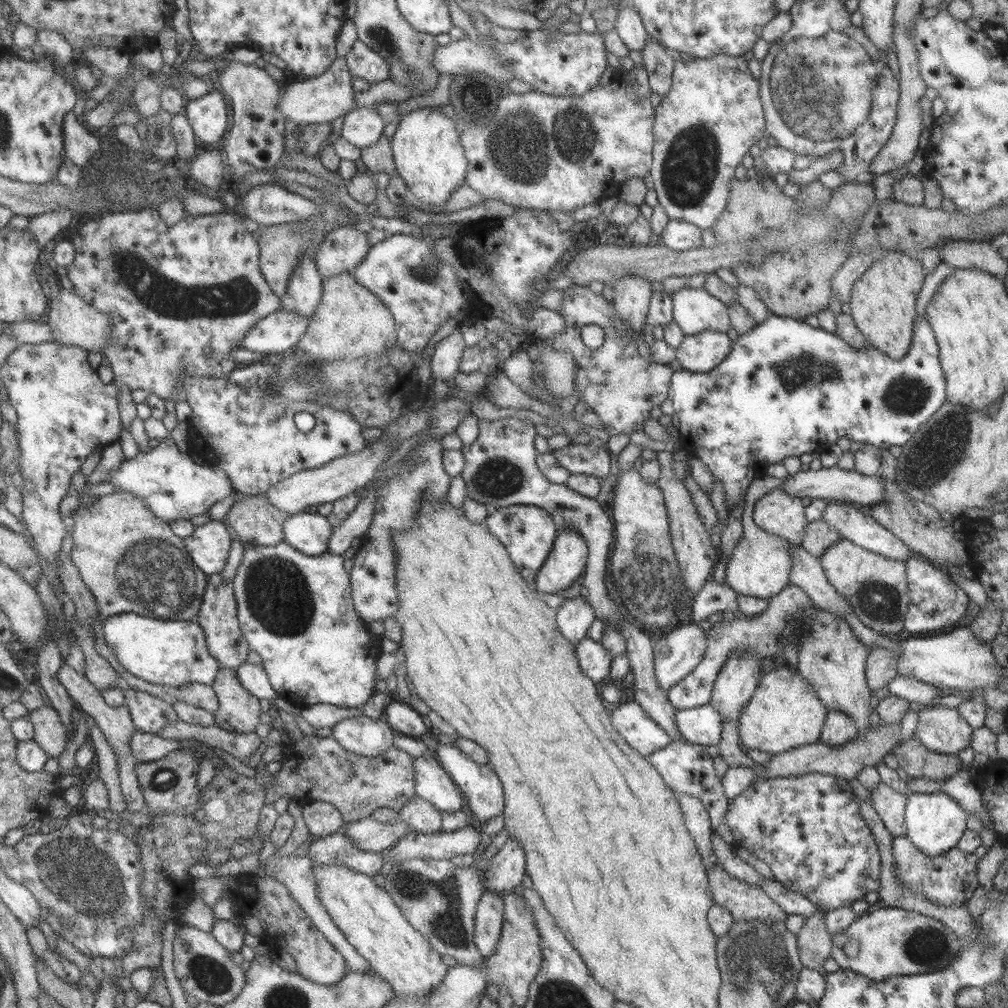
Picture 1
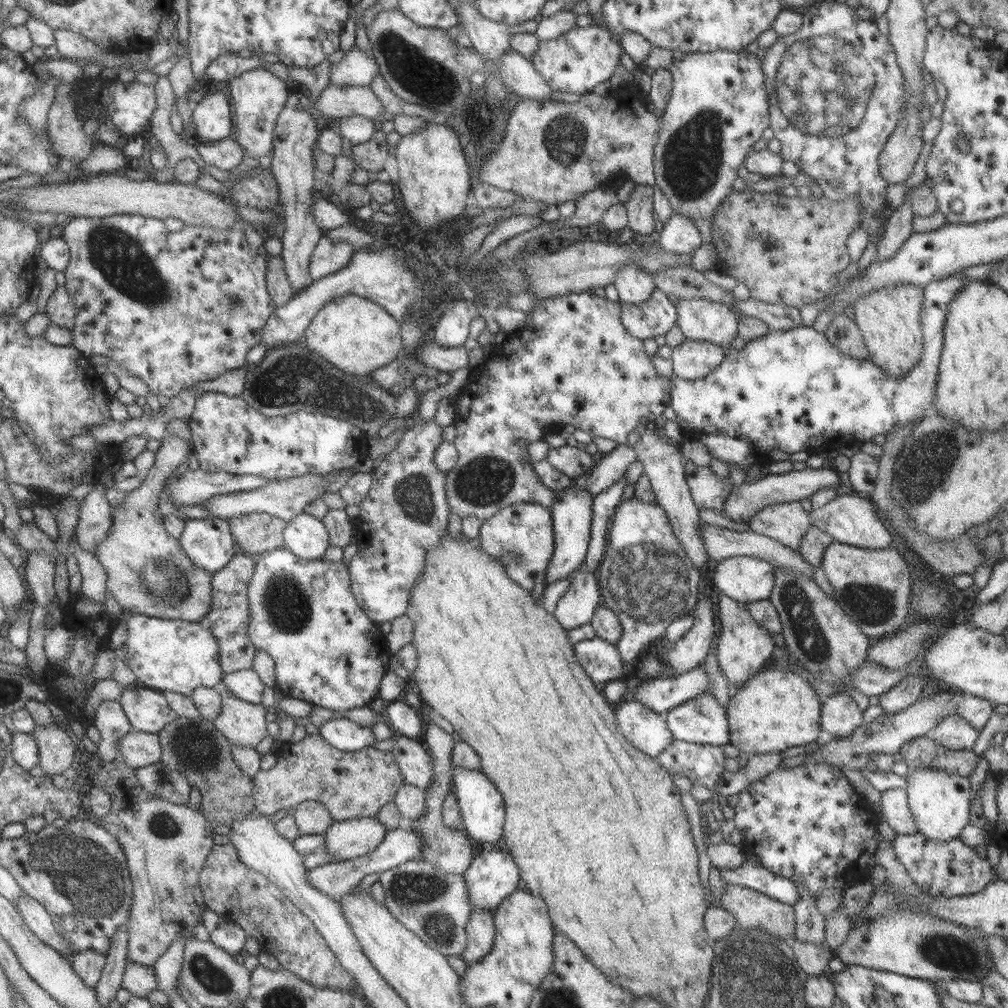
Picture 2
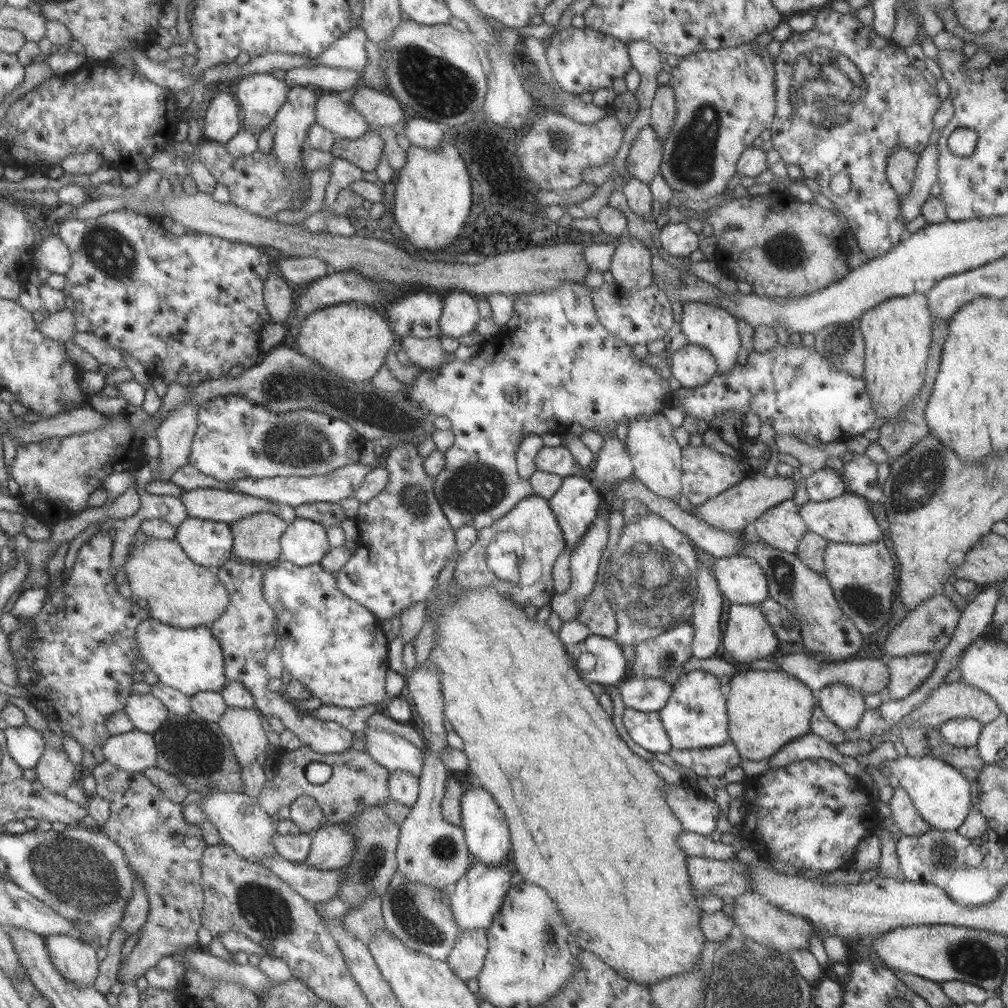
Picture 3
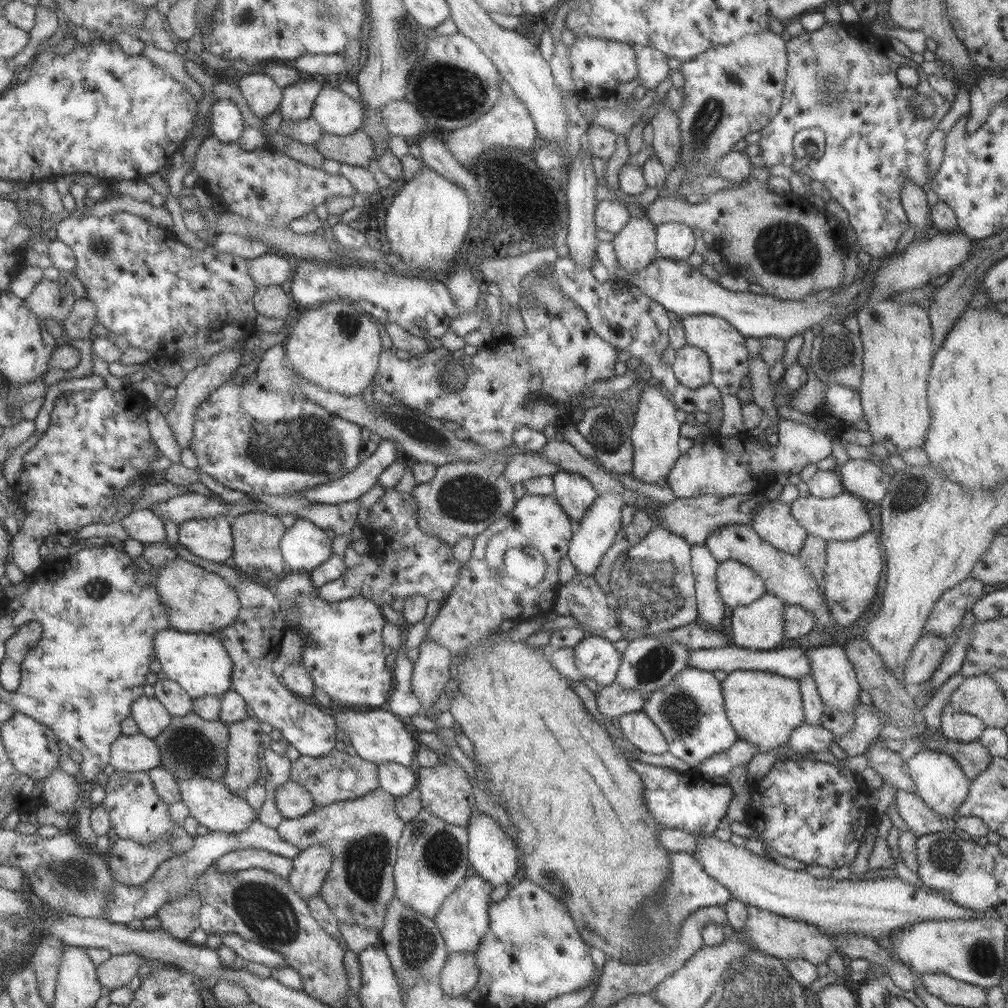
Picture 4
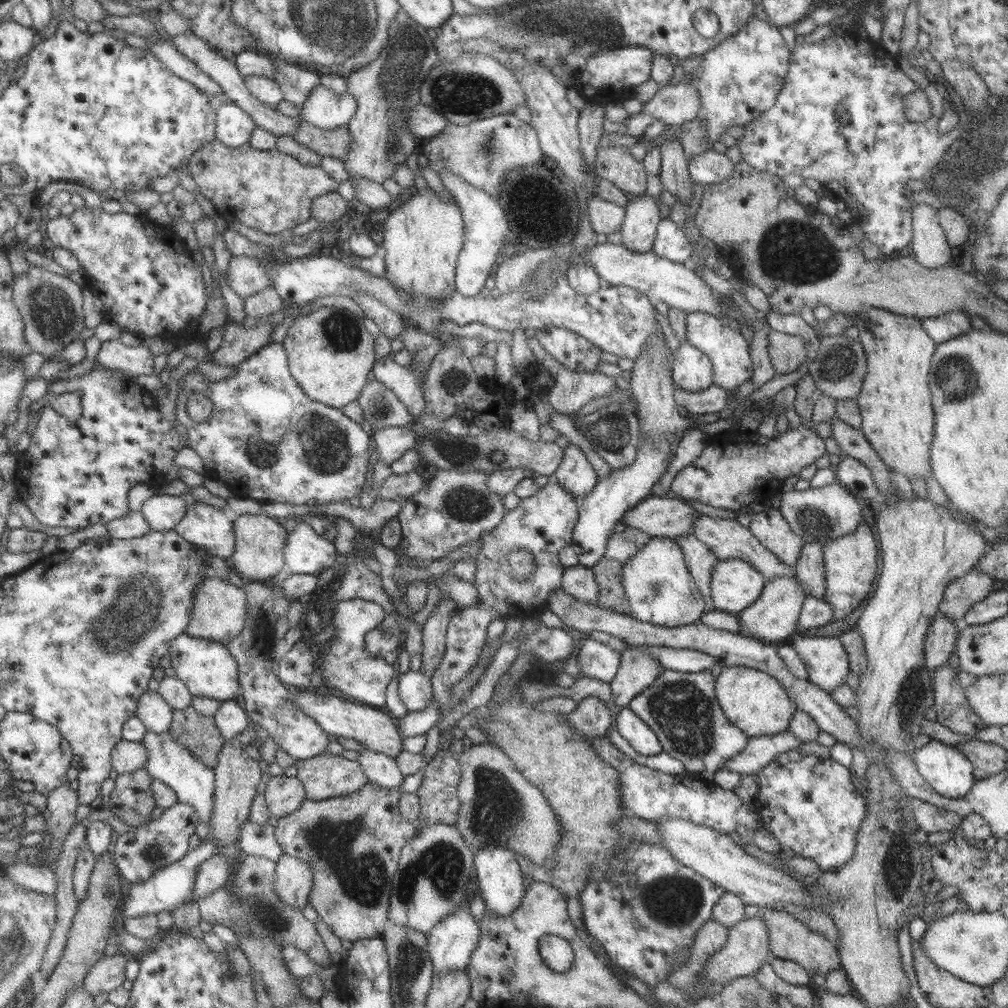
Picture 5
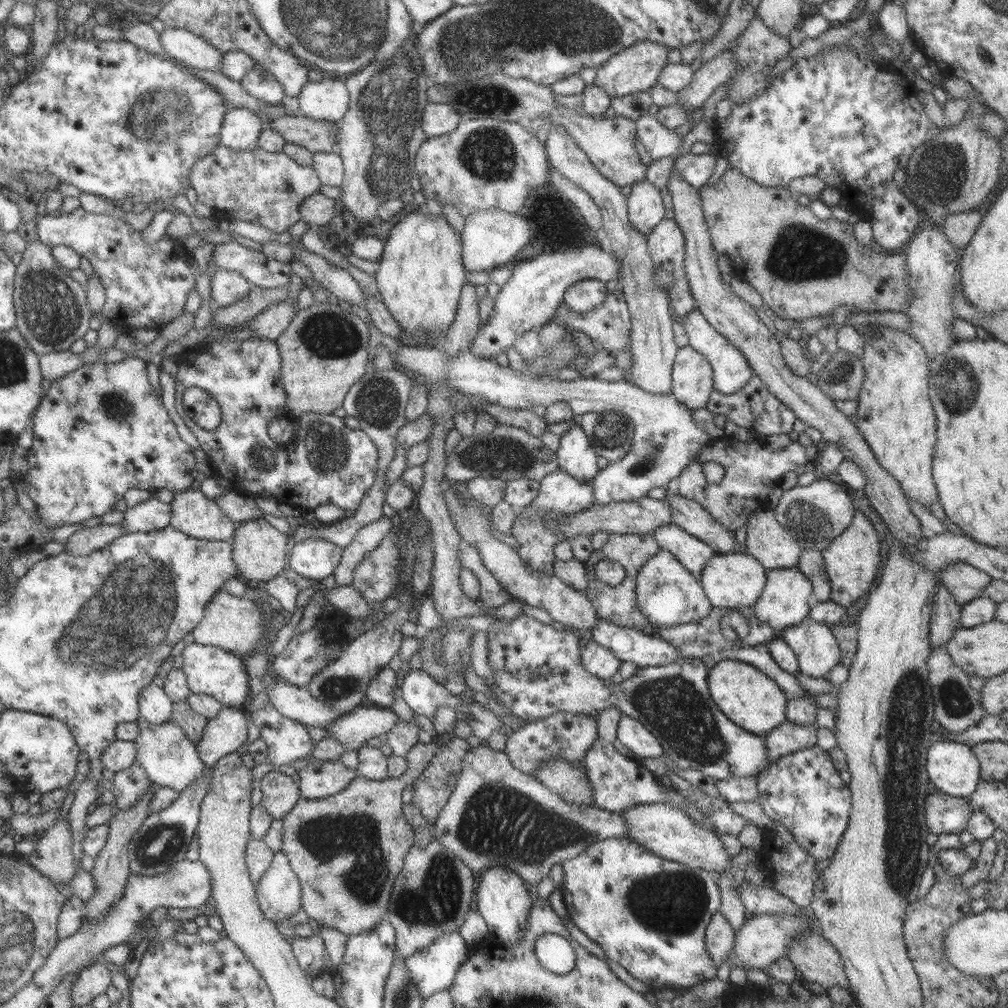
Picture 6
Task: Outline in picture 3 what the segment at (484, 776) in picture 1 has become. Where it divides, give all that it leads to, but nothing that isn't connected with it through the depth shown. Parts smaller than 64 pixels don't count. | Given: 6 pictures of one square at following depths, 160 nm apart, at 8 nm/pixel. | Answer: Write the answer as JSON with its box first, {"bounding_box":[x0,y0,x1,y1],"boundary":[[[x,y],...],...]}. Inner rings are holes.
{"bounding_box":[459,785,511,867],"boundary":[[[466,785],[459,806],[462,816],[460,827],[464,830],[464,841],[470,857],[487,866],[499,867],[506,864],[511,850],[508,824],[503,811],[497,807],[491,795],[480,785]]]}

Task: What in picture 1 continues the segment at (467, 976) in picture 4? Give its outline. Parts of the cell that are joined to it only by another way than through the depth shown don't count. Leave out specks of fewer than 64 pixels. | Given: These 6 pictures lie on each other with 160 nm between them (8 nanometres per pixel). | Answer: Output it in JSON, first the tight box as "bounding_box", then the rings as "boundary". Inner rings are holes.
{"bounding_box":[473,890,503,957],"boundary":[[[490,890],[484,891],[474,914],[473,937],[473,942],[483,957],[494,953],[503,922],[502,910],[502,895],[493,894]]]}

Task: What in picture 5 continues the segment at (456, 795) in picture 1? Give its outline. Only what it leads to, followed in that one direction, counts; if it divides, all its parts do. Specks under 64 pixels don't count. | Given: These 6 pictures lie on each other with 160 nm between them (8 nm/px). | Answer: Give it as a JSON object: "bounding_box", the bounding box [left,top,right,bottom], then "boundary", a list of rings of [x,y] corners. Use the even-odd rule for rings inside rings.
{"bounding_box":[290,689,403,758],"boundary":[[[291,689],[290,700],[301,713],[305,714],[305,717],[311,717],[315,720],[315,723],[328,736],[353,738],[354,741],[358,742],[360,748],[364,745],[365,750],[381,752],[381,754],[391,758],[395,758],[399,752],[403,752],[397,720],[386,710],[348,700],[325,690],[313,694],[313,692]]]}

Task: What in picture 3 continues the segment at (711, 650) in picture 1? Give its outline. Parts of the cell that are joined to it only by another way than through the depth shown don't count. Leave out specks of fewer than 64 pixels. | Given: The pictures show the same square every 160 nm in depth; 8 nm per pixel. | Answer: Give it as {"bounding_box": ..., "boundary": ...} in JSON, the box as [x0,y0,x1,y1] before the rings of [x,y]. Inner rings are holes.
{"bounding_box":[617,676,671,712],"boundary":[[[634,676],[617,684],[618,693],[624,708],[637,712],[655,712],[663,708],[671,684],[665,684],[659,678],[641,678]]]}

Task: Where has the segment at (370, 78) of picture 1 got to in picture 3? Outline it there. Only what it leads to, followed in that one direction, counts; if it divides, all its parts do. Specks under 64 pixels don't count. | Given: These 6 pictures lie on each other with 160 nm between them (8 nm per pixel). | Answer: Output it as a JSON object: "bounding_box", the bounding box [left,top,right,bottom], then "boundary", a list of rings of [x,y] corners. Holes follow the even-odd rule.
{"bounding_box":[282,65,361,93],"boundary":[[[313,65],[298,66],[297,68],[289,68],[282,76],[287,84],[306,86],[314,84],[322,90],[329,90],[334,93],[341,90],[355,88],[357,78],[361,72],[354,70],[341,70],[340,68],[329,68],[328,66]]]}

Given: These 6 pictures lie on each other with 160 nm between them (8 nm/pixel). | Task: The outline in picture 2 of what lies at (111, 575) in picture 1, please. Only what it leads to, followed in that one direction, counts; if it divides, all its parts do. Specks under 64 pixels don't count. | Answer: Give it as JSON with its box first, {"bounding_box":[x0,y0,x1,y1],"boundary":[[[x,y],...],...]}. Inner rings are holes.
{"bounding_box":[94,433,211,623],"boundary":[[[165,433],[160,438],[152,467],[142,475],[139,487],[127,492],[125,500],[112,512],[109,534],[96,544],[94,556],[107,574],[106,590],[121,608],[163,620],[198,623],[211,608],[211,574],[195,566],[178,539],[164,531],[161,523],[163,513],[157,510],[159,492],[190,453],[190,443],[176,434]]]}

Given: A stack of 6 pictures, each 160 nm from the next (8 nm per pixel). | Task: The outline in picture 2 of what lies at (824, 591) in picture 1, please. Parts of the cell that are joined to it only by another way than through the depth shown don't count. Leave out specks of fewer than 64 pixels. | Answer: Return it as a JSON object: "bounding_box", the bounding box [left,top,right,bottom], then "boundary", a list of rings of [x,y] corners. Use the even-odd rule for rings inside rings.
{"bounding_box":[698,521,814,579],"boundary":[[[701,521],[701,526],[698,526],[698,533],[700,534],[706,555],[710,560],[719,562],[727,557],[753,556],[766,560],[769,564],[772,564],[773,567],[778,566],[784,569],[791,569],[796,573],[813,579],[812,568],[814,566],[807,564],[800,557],[797,550],[791,550],[775,539],[757,534],[751,530],[738,532],[727,528],[720,528],[719,526],[711,526],[711,524],[706,524],[703,521]]]}

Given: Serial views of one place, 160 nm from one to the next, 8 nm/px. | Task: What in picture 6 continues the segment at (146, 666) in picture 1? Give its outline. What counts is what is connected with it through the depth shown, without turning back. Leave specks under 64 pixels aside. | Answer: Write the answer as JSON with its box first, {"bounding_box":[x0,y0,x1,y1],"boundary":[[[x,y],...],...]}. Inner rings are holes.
{"bounding_box":[182,643,250,707],"boundary":[[[188,643],[182,650],[182,668],[191,693],[207,694],[218,700],[222,706],[236,707],[247,705],[250,686],[244,659],[215,646]]]}

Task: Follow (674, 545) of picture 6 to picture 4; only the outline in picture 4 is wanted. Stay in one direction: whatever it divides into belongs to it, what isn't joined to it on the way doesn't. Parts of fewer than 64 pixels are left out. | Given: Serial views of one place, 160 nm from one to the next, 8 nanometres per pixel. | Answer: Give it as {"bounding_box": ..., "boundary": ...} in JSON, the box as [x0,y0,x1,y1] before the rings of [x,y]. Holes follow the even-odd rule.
{"bounding_box":[690,545,725,631],"boundary":[[[690,545],[690,567],[694,576],[698,624],[719,631],[725,606],[716,585],[718,562],[704,545]]]}

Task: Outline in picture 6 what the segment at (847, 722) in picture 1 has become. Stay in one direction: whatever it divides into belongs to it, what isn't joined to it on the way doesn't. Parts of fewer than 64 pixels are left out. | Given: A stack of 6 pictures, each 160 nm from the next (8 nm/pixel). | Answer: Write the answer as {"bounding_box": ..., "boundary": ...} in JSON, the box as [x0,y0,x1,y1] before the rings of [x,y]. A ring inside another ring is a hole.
{"bounding_box":[777,616,840,679],"boundary":[[[809,616],[805,617],[799,624],[784,628],[777,636],[783,639],[792,653],[795,654],[798,670],[804,675],[817,679],[824,678],[825,674],[840,662],[840,648],[830,631],[830,627],[811,619]]]}

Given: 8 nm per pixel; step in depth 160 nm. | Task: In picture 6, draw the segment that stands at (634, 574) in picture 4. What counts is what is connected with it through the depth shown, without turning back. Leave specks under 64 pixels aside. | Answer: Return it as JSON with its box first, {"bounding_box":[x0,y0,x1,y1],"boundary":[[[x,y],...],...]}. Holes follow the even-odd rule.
{"bounding_box":[635,548,712,628],"boundary":[[[662,548],[638,568],[635,594],[636,605],[643,616],[652,626],[661,628],[699,621],[705,618],[712,608],[700,581],[683,568],[670,552]]]}

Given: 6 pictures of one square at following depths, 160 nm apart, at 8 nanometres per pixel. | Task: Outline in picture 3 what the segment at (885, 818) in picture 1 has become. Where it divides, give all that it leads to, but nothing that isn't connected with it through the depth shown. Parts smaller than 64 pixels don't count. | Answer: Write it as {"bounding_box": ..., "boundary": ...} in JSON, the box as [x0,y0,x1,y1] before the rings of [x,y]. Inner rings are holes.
{"bounding_box":[888,788,930,836],"boundary":[[[900,788],[893,789],[888,808],[890,819],[897,825],[903,835],[919,836],[930,829],[929,824],[920,816],[909,796]]]}

